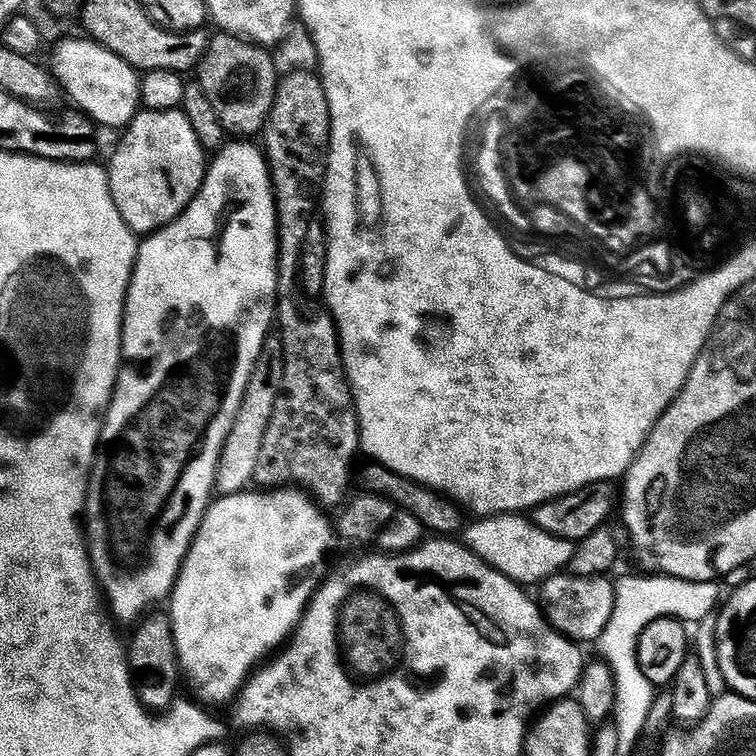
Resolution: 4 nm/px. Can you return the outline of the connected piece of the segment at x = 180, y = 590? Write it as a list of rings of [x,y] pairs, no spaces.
[[[296,486],[291,487],[284,489],[281,487],[276,491],[253,490],[254,492],[250,492],[251,490],[243,490],[237,492],[236,495],[221,495],[221,500],[218,501],[219,499],[217,499],[205,513],[203,523],[200,525],[198,533],[196,533],[192,547],[188,551],[187,560],[185,560],[180,571],[179,580],[171,593],[170,605],[172,604],[172,610],[170,609],[170,617],[173,626],[173,637],[176,640],[179,665],[186,680],[188,678],[189,682],[192,683],[193,690],[196,691],[197,698],[195,697],[195,699],[197,701],[205,700],[205,702],[200,701],[205,705],[228,703],[228,705],[231,705],[237,699],[241,688],[252,676],[257,665],[267,661],[293,635],[293,631],[300,623],[309,601],[317,589],[320,588],[320,579],[324,576],[324,563],[328,560],[328,551],[331,550],[332,543],[335,542],[336,538],[338,539],[338,536],[334,531],[333,521],[328,521],[329,513],[307,491]]]

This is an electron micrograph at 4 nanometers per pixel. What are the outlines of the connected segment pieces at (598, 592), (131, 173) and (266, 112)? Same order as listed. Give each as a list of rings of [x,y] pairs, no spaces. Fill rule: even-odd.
[[[557,574],[545,580],[542,589],[544,589],[542,608],[547,615],[548,623],[557,632],[581,645],[596,642],[614,614],[616,586],[611,579],[603,575],[580,577],[573,574]]]
[[[183,110],[145,111],[123,133],[111,153],[112,161],[106,164],[114,202],[128,227],[141,237],[176,223],[201,195],[210,156],[192,121]]]
[[[215,33],[196,75],[205,97],[227,131],[259,135],[268,123],[279,88],[280,71],[275,57],[265,48],[228,33]]]

